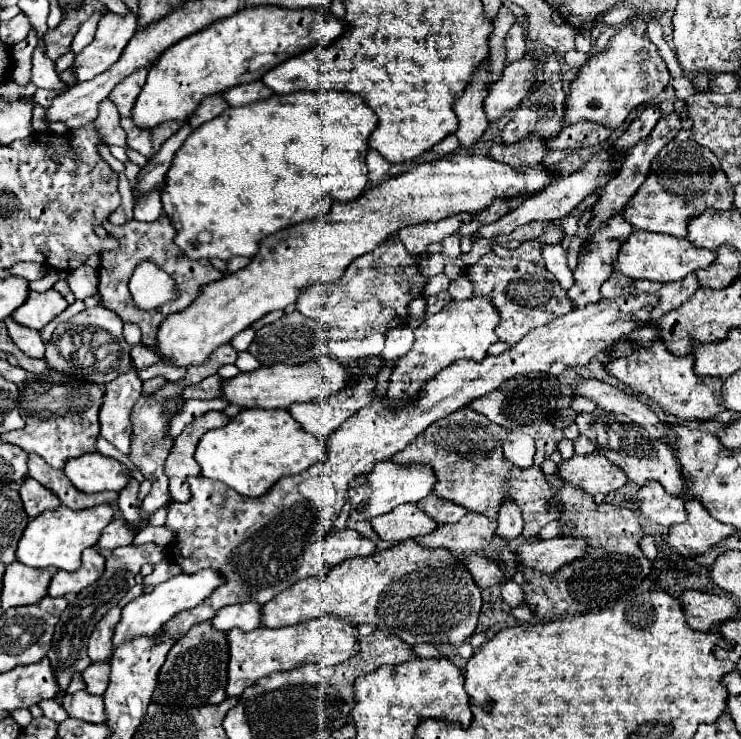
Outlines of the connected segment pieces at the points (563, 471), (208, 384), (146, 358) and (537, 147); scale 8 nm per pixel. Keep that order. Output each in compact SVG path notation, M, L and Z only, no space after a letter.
M591 453L591 455L573 455L565 459L557 475L563 483L579 487L587 495L611 493L627 483L627 475L613 465L607 457Z
M211 375L197 385L187 385L181 393L181 399L213 399L219 393L219 381L219 375Z
M131 345L131 359L133 359L133 365L135 367L149 367L149 365L153 365L153 363L157 363L159 359L155 357L155 353L153 353L153 349L149 349L149 347L145 347L145 345Z
M523 137L523 141L515 141L515 145L503 145L503 141L493 143L489 155L495 161L509 163L511 167L535 165L545 157L545 141L543 137Z

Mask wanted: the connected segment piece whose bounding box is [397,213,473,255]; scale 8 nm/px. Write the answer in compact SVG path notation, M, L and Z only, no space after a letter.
M461 213L459 217L447 217L443 221L437 221L435 225L411 225L411 229L401 229L397 233L399 241L403 241L405 249L409 253L421 255L427 251L431 243L443 241L443 237L453 235L463 223L469 223L473 217L469 213Z

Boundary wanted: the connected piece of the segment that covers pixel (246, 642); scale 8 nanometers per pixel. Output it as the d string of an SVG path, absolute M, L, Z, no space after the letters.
M333 617L311 619L293 627L281 627L281 629L259 627L249 633L231 629L227 631L227 643L229 643L227 697L239 697L245 691L245 687L253 685L255 681L275 671L289 671L305 663L337 665L337 663L347 661L359 651L355 625L341 619L333 619Z

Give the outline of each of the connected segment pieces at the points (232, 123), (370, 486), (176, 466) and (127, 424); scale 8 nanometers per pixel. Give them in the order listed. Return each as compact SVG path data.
M301 91L301 93L291 93L291 95L273 95L267 101L257 101L245 107L227 107L219 117L203 123L199 129L195 129L187 141L181 145L179 153L175 153L171 169L167 171L165 185L161 187L161 203L165 215L171 219L171 223L177 229L175 243L181 247L181 251L189 259L223 259L229 261L231 257L255 257L261 241L269 237L271 233L277 233L279 229L287 229L291 225L303 223L303 221L313 221L317 215L323 217L329 213L333 201L353 201L363 193L367 187L367 165L365 165L365 153L367 153L367 137L369 133L377 127L377 117L375 113L361 101L361 97L351 95L351 93L341 93L341 91L323 91L323 93L313 93L313 91Z
M381 461L367 475L365 485L349 491L349 499L351 499L349 517L353 521L371 521L373 517L389 513L391 509L395 509L401 503L417 503L419 499L427 497L433 491L433 485L435 485L435 475L433 475L431 467L427 467L427 465L405 467L405 465L395 465L391 461Z
M207 411L199 417L195 417L195 421L191 421L183 433L175 439L173 449L165 461L165 473L169 477L169 493L173 501L187 501L189 499L189 483L187 477L191 475L199 475L199 465L193 459L195 447L201 439L203 433L223 427L227 425L227 417L219 411Z
M135 369L113 379L105 385L103 405L99 409L99 425L101 437L105 437L111 445L115 445L121 453L129 455L131 445L131 409L135 407L141 395L141 379Z

